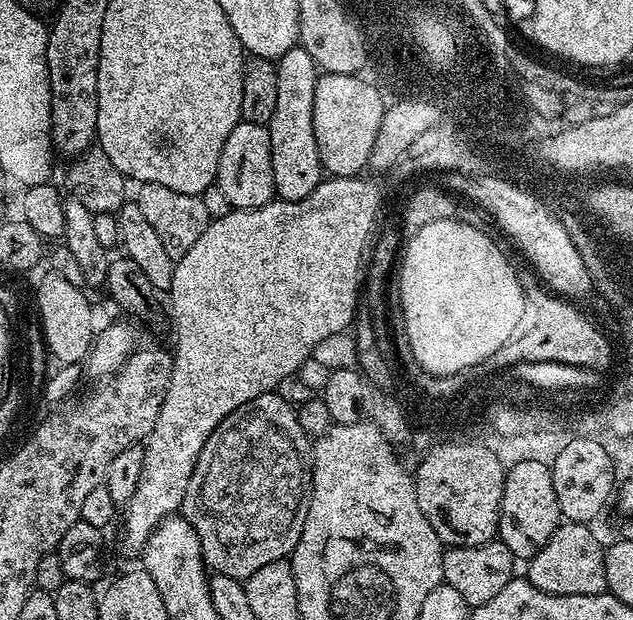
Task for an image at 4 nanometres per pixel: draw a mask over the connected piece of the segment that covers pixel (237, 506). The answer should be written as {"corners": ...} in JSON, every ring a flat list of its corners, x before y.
{"corners":[[281,392,265,393,236,407,236,411,232,411,232,415,225,417,216,427,216,431,212,431,212,435,208,435,194,464,192,479,188,479,188,491,184,491,180,515,196,531,202,548,202,560,214,573,245,579,251,577,256,571,260,571,260,567,268,567,268,563,287,560,293,553,296,543,300,539,300,531,304,531,304,519,308,515,310,506,310,491,314,487,312,483,312,437,306,434,305,427,298,422,297,411,299,410]]}

